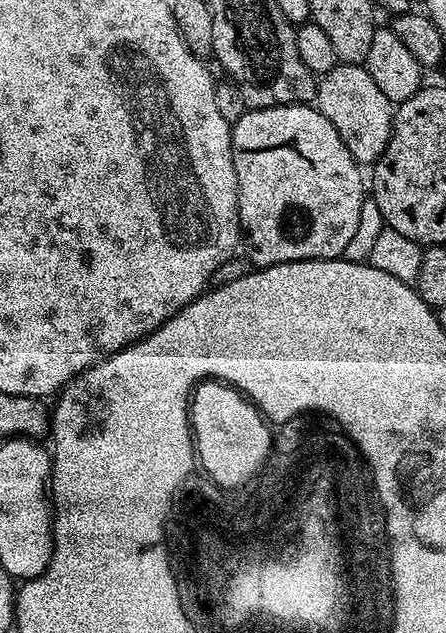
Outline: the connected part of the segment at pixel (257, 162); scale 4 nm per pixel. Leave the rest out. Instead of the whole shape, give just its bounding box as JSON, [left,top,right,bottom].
[230,103,368,269]

